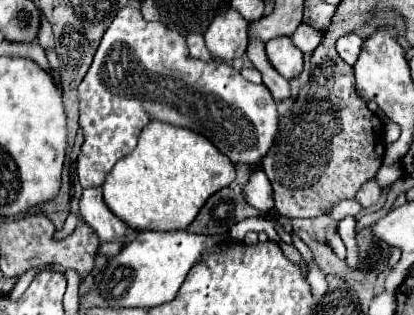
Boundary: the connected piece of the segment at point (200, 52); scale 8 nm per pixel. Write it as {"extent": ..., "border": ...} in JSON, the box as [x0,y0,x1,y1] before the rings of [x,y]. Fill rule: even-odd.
{"extent":[186,34,212,62],"border":[[[190,34],[186,36],[186,44],[188,44],[188,50],[190,50],[190,56],[192,58],[200,58],[204,62],[212,60],[206,44],[204,44],[204,36],[198,36],[198,34]]]}

